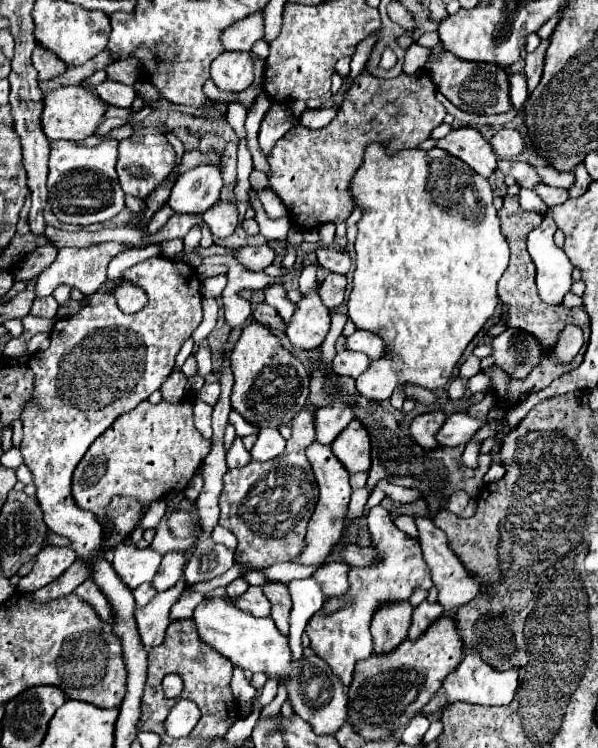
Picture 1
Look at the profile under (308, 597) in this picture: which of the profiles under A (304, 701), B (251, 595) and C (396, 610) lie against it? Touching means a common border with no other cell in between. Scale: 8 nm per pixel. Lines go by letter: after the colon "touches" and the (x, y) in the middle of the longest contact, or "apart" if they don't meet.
A: touches (290, 648)
B: apart
C: apart

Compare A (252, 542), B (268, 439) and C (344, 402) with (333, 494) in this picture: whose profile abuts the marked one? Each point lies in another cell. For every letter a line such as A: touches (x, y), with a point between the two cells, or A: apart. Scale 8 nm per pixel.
A: touches (317, 497)
B: apart
C: touches (322, 443)

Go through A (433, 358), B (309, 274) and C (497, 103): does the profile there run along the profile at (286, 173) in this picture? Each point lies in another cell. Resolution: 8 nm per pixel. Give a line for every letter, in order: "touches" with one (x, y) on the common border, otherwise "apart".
A: touches (362, 162)
B: apart
C: touches (431, 78)

